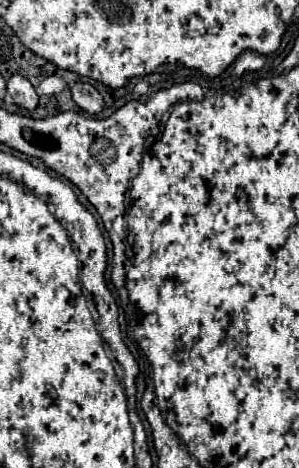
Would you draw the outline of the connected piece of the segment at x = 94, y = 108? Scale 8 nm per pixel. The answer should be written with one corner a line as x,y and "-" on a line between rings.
77,82
73,88
71,88
71,94
73,94
73,100
79,108
83,108
85,112
89,114
97,114
101,112
103,108
103,98
101,94
95,90
95,86
91,86
89,82

